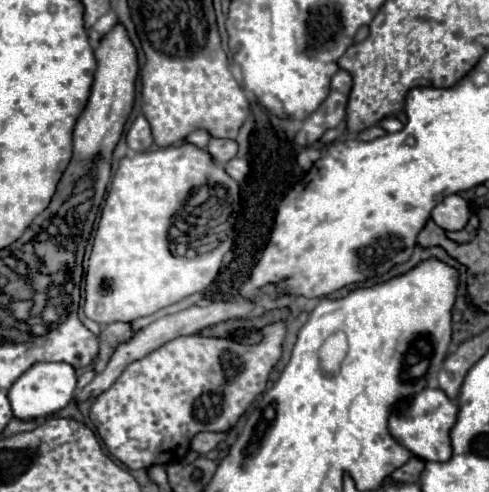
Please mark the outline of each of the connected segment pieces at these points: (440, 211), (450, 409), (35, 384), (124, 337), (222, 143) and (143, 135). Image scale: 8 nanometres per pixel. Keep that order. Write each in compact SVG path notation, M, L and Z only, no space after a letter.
M458 194L446 196L446 198L444 198L440 204L436 204L434 210L432 210L432 220L434 220L440 228L444 228L444 230L448 230L448 232L452 232L452 230L462 230L462 228L466 226L468 218L470 218L468 202L466 202L462 196L458 196Z
M424 388L422 392L416 392L408 398L406 410L394 410L388 418L388 430L392 438L410 450L420 460L434 460L442 462L450 458L450 424L454 424L454 412L458 412L456 404L448 400L448 396L442 390Z
M36 362L32 364L10 388L8 398L12 404L12 412L20 420L42 418L54 414L70 404L76 390L76 372L66 362Z
M112 322L106 328L102 328L102 332L98 334L100 350L98 350L98 362L94 362L94 372L102 372L110 356L114 354L116 346L122 342L128 342L134 334L136 330L132 328L130 322Z
M212 138L208 144L208 152L218 160L218 164L226 164L238 154L238 144L236 140L226 140L226 138Z
M138 116L128 134L126 134L126 142L128 142L128 148L134 150L134 152L146 152L152 148L154 140L152 140L152 132L150 132L150 124L144 116Z

